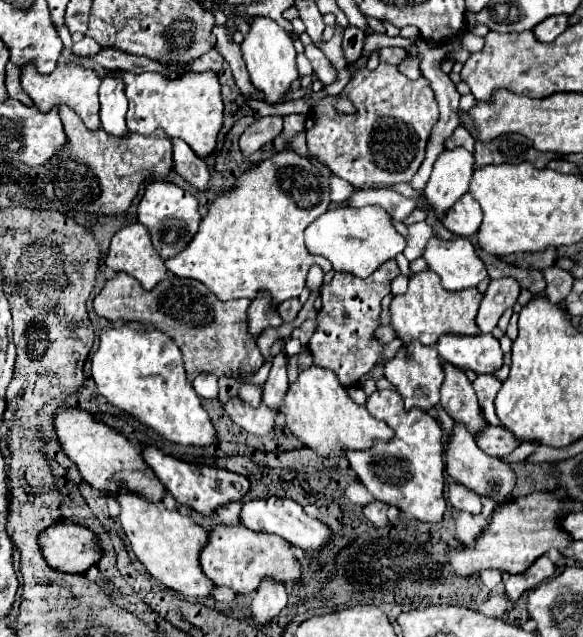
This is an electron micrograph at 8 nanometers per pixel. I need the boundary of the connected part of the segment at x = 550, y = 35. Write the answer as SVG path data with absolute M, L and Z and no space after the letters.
M555 16L555 18L547 18L547 20L543 20L539 26L535 26L535 30L533 30L533 34L535 34L535 38L539 40L539 42L553 42L559 34L563 34L565 32L565 28L567 28L567 16Z

